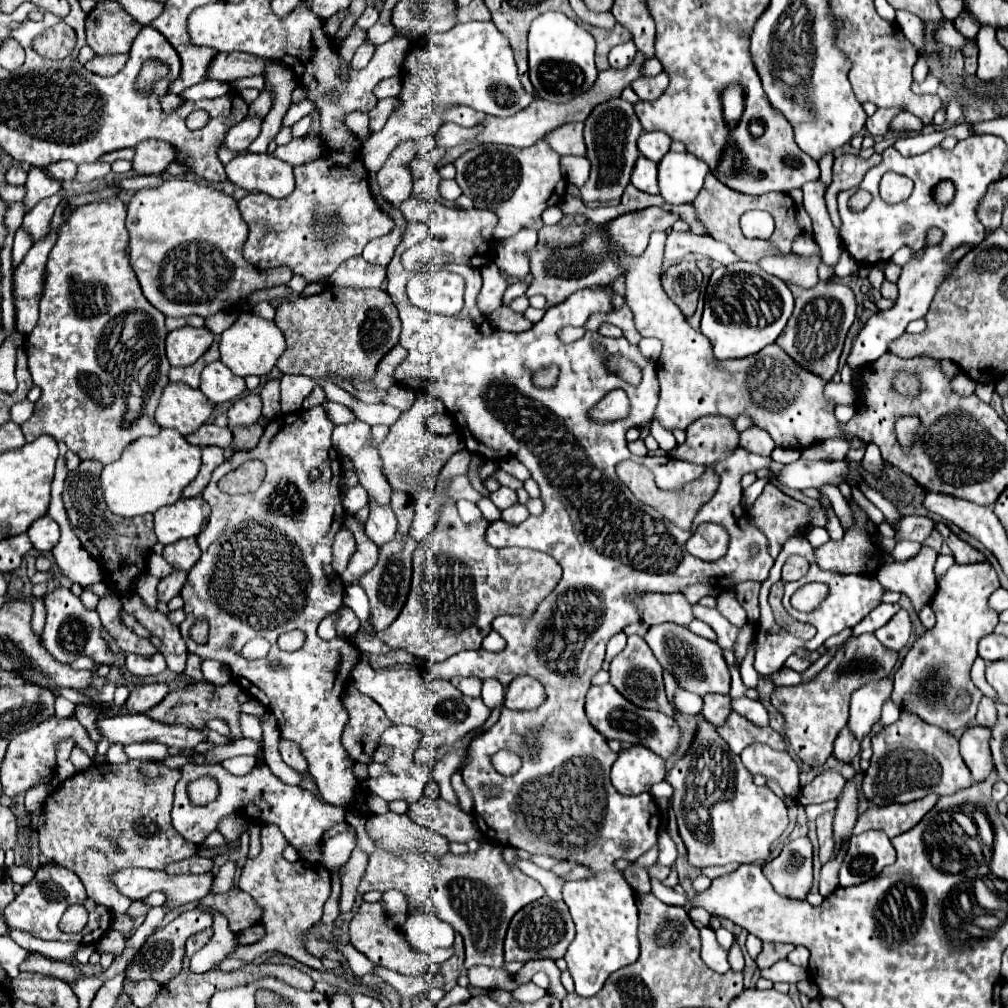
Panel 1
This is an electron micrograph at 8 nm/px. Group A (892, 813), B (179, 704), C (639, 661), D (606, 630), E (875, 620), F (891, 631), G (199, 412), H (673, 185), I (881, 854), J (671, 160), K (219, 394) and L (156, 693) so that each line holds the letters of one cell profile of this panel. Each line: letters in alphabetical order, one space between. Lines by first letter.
A
B
C
D
E
F
G
H J
I
K
L

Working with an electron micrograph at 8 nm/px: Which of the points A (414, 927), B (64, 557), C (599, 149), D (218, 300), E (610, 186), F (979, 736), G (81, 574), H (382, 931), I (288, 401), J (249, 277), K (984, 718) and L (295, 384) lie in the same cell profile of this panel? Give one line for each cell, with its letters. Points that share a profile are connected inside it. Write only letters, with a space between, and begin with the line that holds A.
A
B G
C E
D J
F
H
I L
K

